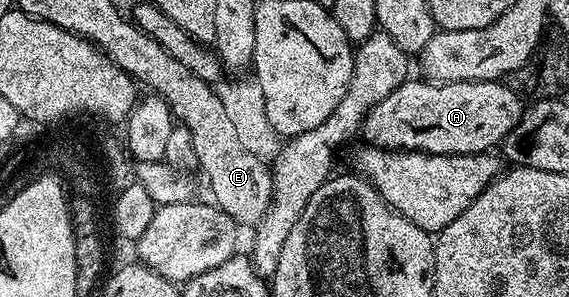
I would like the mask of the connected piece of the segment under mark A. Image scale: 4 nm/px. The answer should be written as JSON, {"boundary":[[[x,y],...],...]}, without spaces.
{"boundary":[[[412,77],[398,85],[386,101],[380,101],[364,118],[362,136],[365,144],[394,151],[424,151],[426,154],[478,154],[494,148],[495,143],[496,146],[503,144],[526,110],[525,100],[511,86],[503,87],[505,84],[500,81],[441,83],[420,79]]]}

